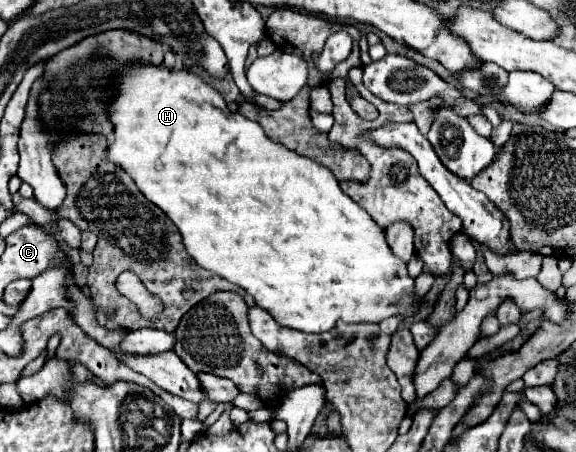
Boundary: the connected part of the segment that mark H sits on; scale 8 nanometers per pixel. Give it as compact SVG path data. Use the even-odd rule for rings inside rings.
M147 64L129 66L119 76L119 88L115 88L115 100L111 100L111 122L115 124L115 134L113 138L109 138L109 158L115 164L123 166L123 170L127 170L129 176L135 180L137 188L171 218L171 222L179 228L183 236L183 244L189 256L205 270L215 272L217 276L249 292L255 298L257 306L263 308L267 314L271 314L277 324L307 334L321 334L335 328L339 320L347 324L361 324L361 322L379 324L381 320L391 316L401 316L405 320L411 304L419 302L419 298L415 296L415 280L407 274L407 262L399 260L391 252L385 240L385 230L377 226L371 214L363 210L357 202L353 202L347 194L343 194L333 172L323 164L299 156L297 152L285 148L283 144L277 144L271 138L267 138L263 128L259 128L259 124L243 118L243 114L239 112L231 112L223 96L215 92L209 84L205 84L197 74L189 70L167 70L165 66L159 68L147 68ZM403 298L407 298L407 304L401 304Z

